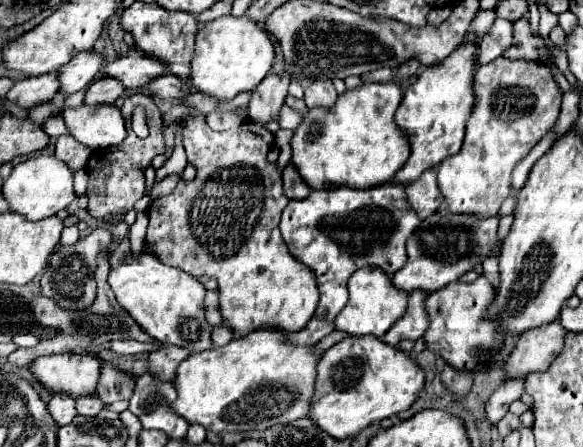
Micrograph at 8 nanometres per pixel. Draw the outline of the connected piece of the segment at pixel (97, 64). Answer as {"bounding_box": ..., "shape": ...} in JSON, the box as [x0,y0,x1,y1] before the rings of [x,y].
{"bounding_box":[58,51,104,95],"shape":[[[80,51],[80,55],[74,55],[64,67],[58,69],[60,79],[60,91],[72,95],[80,89],[84,89],[90,81],[94,81],[100,71],[104,69],[104,55],[96,51]]]}

